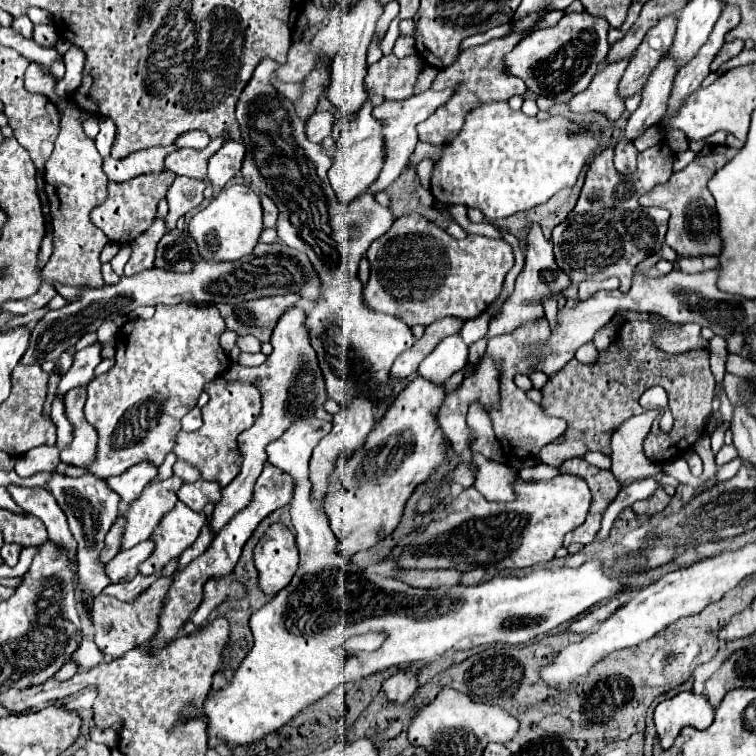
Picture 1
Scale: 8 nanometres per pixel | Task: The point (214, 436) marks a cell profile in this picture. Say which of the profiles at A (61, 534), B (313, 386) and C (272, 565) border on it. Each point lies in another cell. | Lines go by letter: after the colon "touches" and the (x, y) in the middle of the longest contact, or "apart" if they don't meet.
A: apart
B: touches (245, 429)
C: apart

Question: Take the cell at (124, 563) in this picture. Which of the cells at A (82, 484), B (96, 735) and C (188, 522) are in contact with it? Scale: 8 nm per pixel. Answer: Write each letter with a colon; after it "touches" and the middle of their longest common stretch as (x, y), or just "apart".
A: touches (106, 574)
B: apart
C: touches (148, 556)

